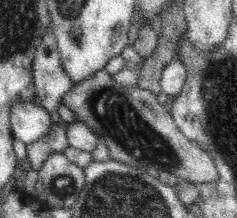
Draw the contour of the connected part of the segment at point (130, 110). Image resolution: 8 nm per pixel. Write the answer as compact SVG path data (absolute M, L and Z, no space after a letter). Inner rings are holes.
M104 68L73 86L69 92L63 95L62 103L73 110L76 118L86 123L96 136L103 140L107 149L109 149L111 160L141 170L156 168L159 172L169 172L179 180L185 180L194 185L217 182L219 178L217 167L209 153L204 152L193 140L189 140L190 138L187 138L177 128L169 109L159 103L150 90L140 89L138 86L124 87L115 83L112 74Z

